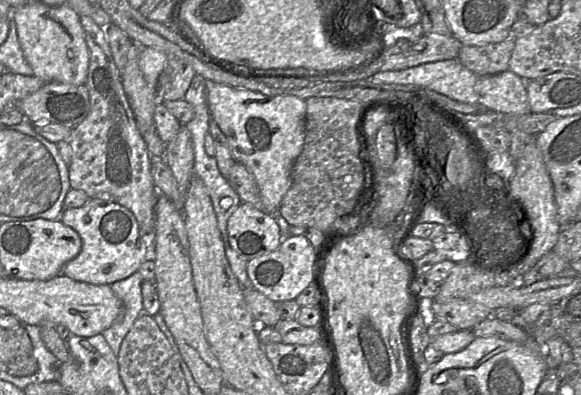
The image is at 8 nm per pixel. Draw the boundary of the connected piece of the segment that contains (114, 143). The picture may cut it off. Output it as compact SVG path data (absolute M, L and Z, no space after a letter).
M80 16L80 22L89 50L89 68L85 86L89 93L90 110L86 118L73 129L69 138L72 151L69 164L70 185L73 189L85 192L89 198L114 202L129 209L137 219L142 236L145 235L151 242L152 249L155 236L155 206L159 192L153 183L151 157L125 95L121 72L112 58L105 28L100 27L90 16Z

